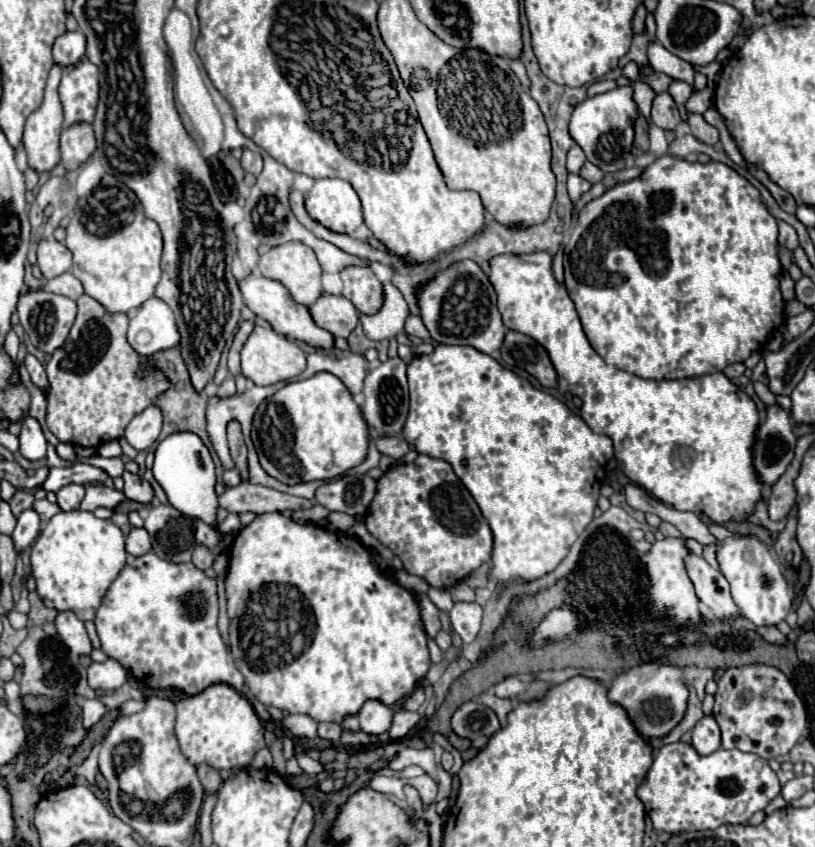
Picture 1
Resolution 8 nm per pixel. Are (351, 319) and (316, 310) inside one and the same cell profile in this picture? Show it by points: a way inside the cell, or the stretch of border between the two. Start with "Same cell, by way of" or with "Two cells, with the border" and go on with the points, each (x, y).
Same cell, by way of (334, 317)

